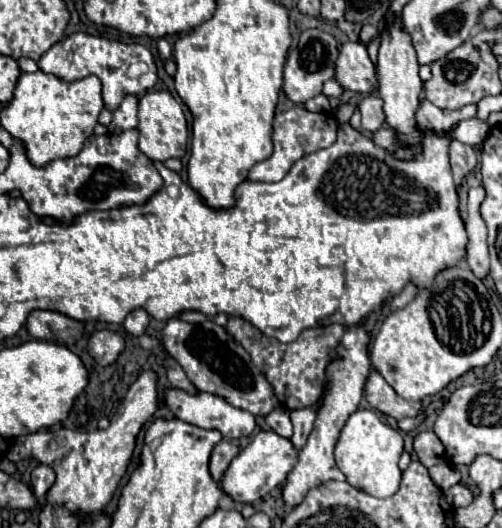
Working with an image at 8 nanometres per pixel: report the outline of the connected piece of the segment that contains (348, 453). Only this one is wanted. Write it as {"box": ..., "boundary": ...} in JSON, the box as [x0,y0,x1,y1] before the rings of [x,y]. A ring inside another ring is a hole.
{"box":[335,409,403,499],"boundary":[[[371,409],[355,411],[341,429],[341,437],[335,445],[335,461],[341,473],[347,477],[347,483],[379,499],[397,493],[397,487],[401,483],[401,469],[397,463],[401,453],[403,437],[399,435],[399,431],[381,423],[379,415]]]}

